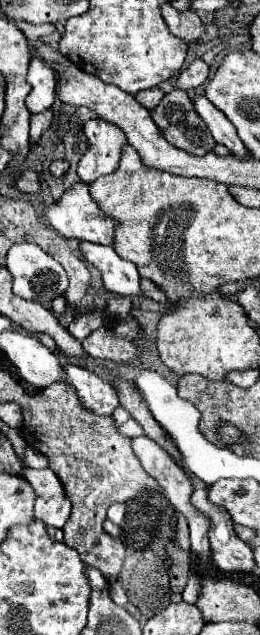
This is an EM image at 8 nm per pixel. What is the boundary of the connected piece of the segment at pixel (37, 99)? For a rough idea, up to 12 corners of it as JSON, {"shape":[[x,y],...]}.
{"shape":[[32,57],[26,97],[30,113],[46,111],[56,99],[54,71]]}

